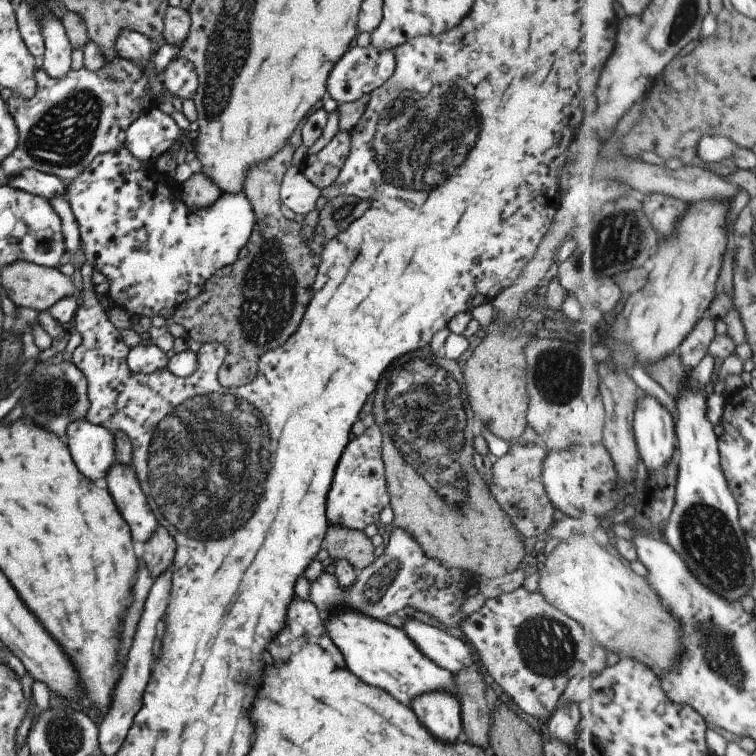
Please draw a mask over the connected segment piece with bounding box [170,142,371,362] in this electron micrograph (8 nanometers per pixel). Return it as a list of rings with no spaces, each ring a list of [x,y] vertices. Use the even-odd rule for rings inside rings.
[[[289,142],[277,150],[275,154],[271,154],[269,160],[259,162],[255,166],[251,166],[245,174],[243,180],[242,192],[247,196],[247,200],[253,208],[253,218],[255,222],[249,234],[249,240],[245,244],[245,256],[237,258],[232,264],[229,278],[211,278],[204,282],[197,297],[185,300],[183,304],[183,312],[181,306],[177,310],[173,310],[170,319],[173,323],[182,325],[185,329],[185,338],[191,342],[201,344],[220,343],[229,354],[243,354],[247,356],[247,362],[253,362],[257,356],[261,357],[269,349],[275,349],[280,345],[284,345],[287,338],[295,332],[295,326],[301,321],[301,314],[311,298],[311,286],[316,276],[315,270],[319,266],[321,260],[321,246],[323,242],[335,238],[339,232],[343,232],[353,220],[359,218],[371,200],[359,200],[352,195],[340,195],[335,198],[326,200],[325,206],[319,211],[319,220],[317,220],[317,228],[313,232],[311,240],[301,238],[302,224],[286,220],[280,211],[281,200],[279,199],[279,186],[282,182],[285,172],[292,166],[292,154],[295,148]],[[233,338],[239,340],[241,348],[247,352],[233,352]]]

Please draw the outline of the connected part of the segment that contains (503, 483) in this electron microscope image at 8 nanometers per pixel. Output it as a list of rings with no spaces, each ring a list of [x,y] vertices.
[[[511,441],[504,456],[497,458],[491,466],[489,491],[497,505],[507,514],[512,526],[523,539],[532,541],[543,537],[547,528],[553,524],[553,506],[549,503],[540,482],[543,458],[547,450],[540,443],[519,444]]]

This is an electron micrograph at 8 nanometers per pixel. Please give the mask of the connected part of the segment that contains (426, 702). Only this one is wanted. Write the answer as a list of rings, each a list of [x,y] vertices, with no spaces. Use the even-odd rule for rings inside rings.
[[[424,693],[411,700],[411,710],[423,728],[443,744],[457,740],[462,723],[460,704],[448,693]]]

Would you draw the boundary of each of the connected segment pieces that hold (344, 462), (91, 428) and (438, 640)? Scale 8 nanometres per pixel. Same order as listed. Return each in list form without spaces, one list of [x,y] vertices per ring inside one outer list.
[[[371,424],[361,436],[347,442],[327,494],[325,516],[329,527],[363,531],[367,525],[379,522],[381,510],[389,505],[379,440],[379,428],[377,424]]]
[[[79,418],[65,428],[65,445],[80,474],[102,483],[109,466],[116,462],[113,436],[105,428]]]
[[[408,618],[403,619],[401,630],[415,644],[417,650],[435,666],[439,666],[439,669],[455,673],[473,663],[475,654],[469,650],[465,641],[445,634],[435,626]]]

